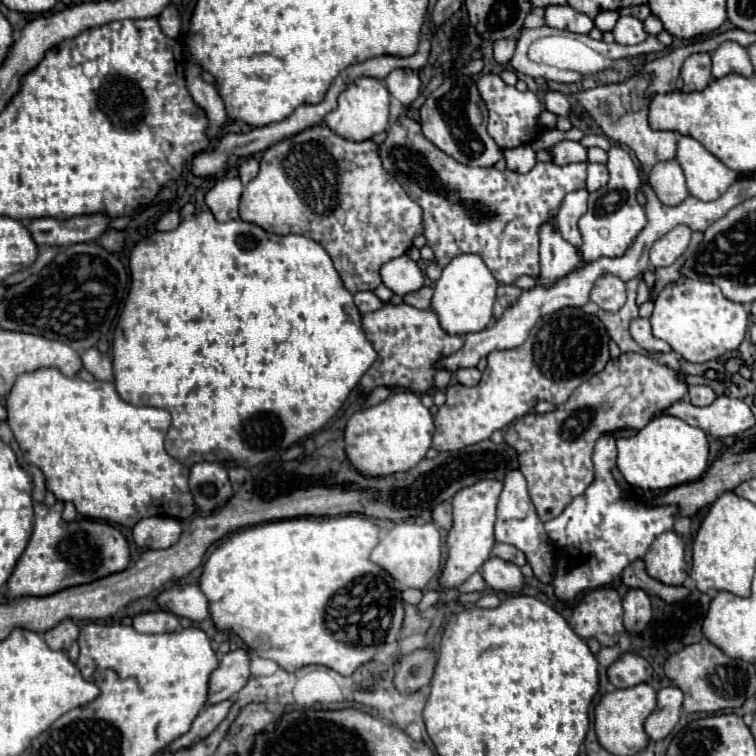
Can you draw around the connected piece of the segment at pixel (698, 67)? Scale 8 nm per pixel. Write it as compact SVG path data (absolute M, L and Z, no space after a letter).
M708 52L688 56L680 70L680 76L684 82L682 90L686 90L686 92L702 90L710 82L710 68L712 68L712 60L710 60Z

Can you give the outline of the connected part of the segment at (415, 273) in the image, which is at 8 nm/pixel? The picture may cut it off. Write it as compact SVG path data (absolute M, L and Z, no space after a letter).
M400 256L386 262L380 270L380 276L384 286L388 286L398 296L406 296L410 292L420 290L426 280L420 266L408 256Z

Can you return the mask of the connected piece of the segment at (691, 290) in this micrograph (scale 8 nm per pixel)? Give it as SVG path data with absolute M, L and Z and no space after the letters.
M678 280L668 284L654 302L650 316L652 334L666 340L676 354L688 362L710 362L728 352L734 352L748 332L748 312L722 296L720 288L712 282Z

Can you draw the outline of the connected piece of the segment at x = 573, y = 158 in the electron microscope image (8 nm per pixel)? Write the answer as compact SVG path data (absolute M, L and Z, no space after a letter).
M562 140L558 142L550 154L554 156L556 164L570 164L570 162L588 162L588 148L584 148L580 142Z

